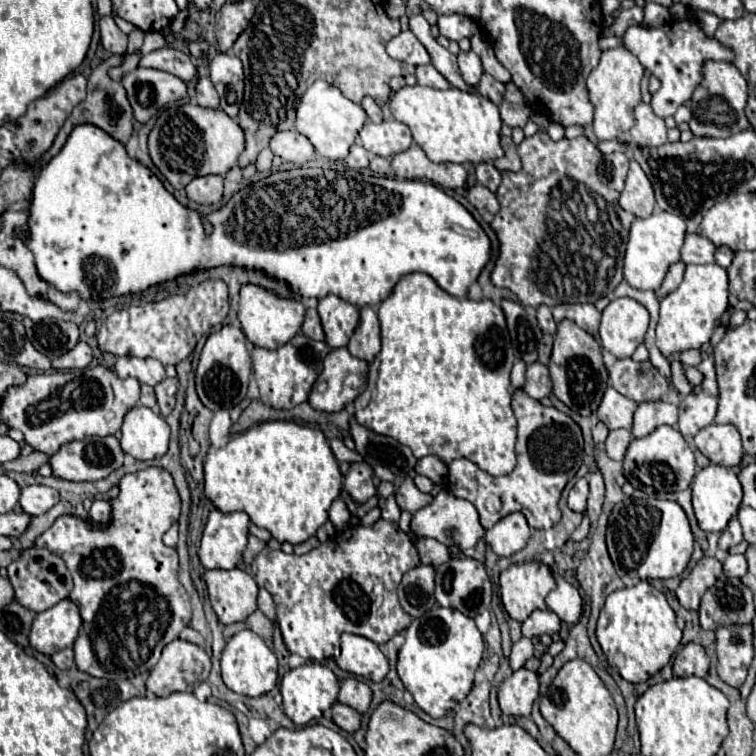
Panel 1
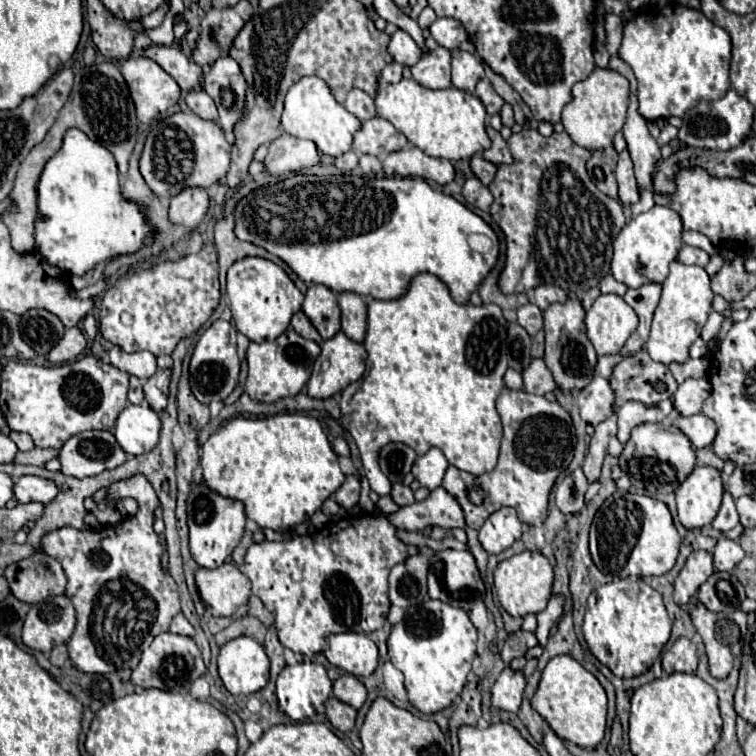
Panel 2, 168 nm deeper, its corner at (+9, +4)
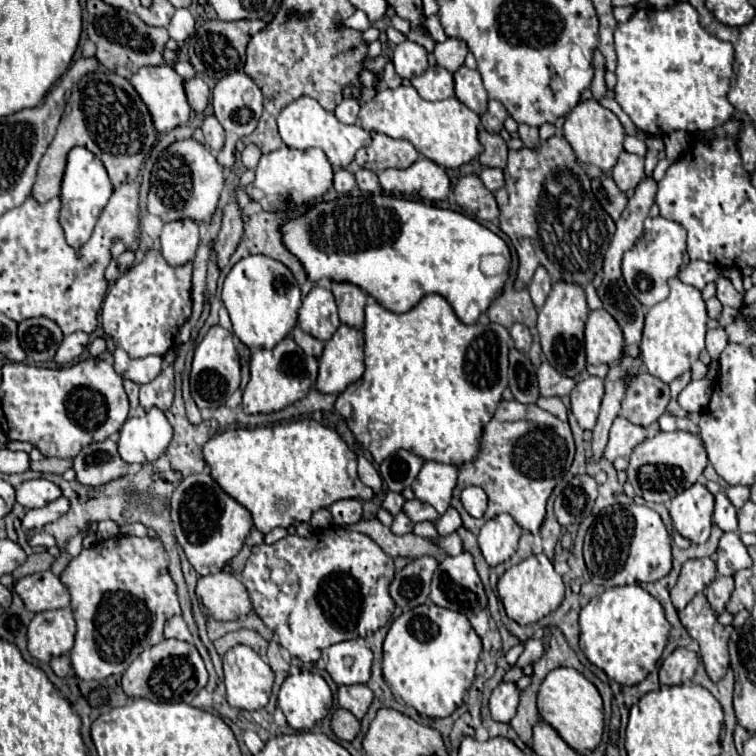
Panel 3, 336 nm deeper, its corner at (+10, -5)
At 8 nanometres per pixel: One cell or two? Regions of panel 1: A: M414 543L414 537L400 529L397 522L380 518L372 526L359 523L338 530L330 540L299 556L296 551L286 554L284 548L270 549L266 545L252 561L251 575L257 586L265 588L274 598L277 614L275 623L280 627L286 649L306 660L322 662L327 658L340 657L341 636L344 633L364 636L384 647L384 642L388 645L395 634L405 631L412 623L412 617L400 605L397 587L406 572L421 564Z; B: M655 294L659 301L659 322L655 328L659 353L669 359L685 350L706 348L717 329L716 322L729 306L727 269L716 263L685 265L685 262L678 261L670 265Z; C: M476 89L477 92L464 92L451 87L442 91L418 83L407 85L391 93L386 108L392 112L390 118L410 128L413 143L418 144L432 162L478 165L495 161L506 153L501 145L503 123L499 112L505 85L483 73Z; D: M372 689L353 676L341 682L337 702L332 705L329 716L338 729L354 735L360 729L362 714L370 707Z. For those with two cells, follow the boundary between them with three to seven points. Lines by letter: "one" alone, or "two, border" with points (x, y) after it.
A: one
B: two, border (685, 265), (682, 279), (677, 287), (659, 301)
C: two, border (477, 92), (487, 97), (498, 107)
D: two, border (337, 702), (340, 701), (350, 705), (361, 714)

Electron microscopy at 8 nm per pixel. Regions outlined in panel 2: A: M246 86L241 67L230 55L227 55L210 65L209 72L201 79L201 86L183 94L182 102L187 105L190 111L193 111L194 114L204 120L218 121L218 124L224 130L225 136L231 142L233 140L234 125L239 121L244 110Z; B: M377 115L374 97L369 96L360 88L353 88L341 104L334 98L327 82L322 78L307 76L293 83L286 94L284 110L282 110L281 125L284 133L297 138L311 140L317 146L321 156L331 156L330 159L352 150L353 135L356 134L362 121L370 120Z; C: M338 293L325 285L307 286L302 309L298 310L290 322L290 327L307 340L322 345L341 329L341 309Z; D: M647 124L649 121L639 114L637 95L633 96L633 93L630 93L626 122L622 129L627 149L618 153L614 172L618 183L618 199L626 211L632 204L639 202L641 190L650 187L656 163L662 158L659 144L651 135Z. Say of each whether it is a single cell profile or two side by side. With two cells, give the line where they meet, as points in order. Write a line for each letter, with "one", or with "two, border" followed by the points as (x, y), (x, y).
A: two, border (201, 85), (216, 106), (218, 120)
B: two, border (341, 105), (344, 105), (361, 121)
C: two, border (302, 309), (301, 311), (323, 341)
D: two, border (627, 149), (637, 185), (641, 189)

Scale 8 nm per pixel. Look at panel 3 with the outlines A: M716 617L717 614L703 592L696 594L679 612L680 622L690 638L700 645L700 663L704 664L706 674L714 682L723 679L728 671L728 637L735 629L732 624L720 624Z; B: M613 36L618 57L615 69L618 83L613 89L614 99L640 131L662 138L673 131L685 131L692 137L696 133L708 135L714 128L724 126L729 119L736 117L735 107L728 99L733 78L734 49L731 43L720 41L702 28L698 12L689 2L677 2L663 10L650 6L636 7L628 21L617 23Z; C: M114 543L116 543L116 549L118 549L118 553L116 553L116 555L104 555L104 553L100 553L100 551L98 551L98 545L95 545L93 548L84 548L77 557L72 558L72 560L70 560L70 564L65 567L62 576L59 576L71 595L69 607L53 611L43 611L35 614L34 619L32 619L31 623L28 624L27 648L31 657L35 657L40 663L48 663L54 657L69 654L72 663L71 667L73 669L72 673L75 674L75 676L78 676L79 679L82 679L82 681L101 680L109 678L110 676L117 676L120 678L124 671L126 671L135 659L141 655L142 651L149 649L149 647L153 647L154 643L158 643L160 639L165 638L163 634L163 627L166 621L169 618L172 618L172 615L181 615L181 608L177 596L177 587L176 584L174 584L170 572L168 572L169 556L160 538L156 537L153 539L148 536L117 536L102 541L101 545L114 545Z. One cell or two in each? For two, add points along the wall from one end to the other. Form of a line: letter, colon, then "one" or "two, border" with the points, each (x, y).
A: one
B: one
C: two, border (68, 607), (72, 609), (72, 616), (76, 626), (74, 641), (69, 654)

